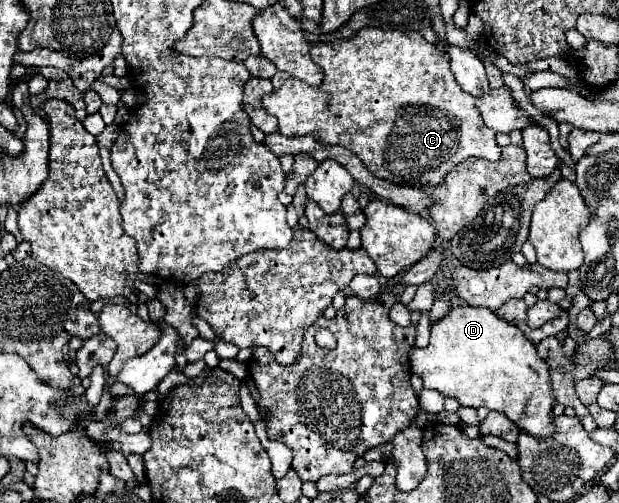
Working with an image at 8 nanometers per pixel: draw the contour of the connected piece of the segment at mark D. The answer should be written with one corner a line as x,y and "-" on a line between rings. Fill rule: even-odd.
484,307
452,309
432,325
430,345
426,349
414,347
408,359
426,389
434,389
444,397
456,397
462,407
486,407
504,413
534,437
554,433
552,407
556,399
550,385
550,365
536,353
536,345
516,325
504,323
496,313

